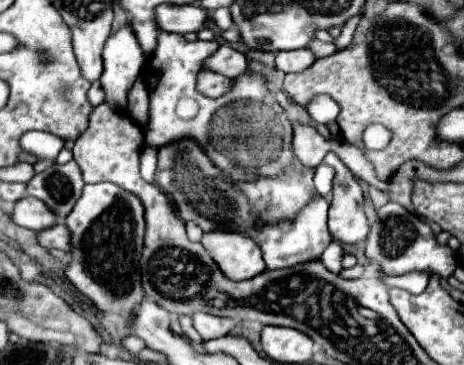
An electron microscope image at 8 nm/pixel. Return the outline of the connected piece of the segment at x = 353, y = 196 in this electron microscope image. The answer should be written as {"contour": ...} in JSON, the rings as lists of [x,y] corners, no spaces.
{"contour":[[[328,152],[324,164],[336,170],[334,178],[334,198],[328,212],[328,228],[334,240],[342,244],[360,244],[366,240],[368,222],[364,214],[364,196],[354,174],[342,164],[342,160]]]}

